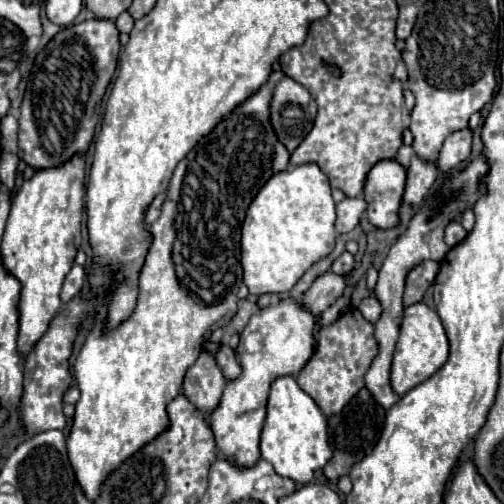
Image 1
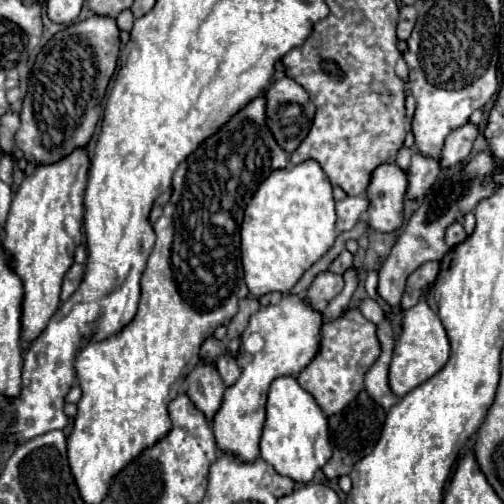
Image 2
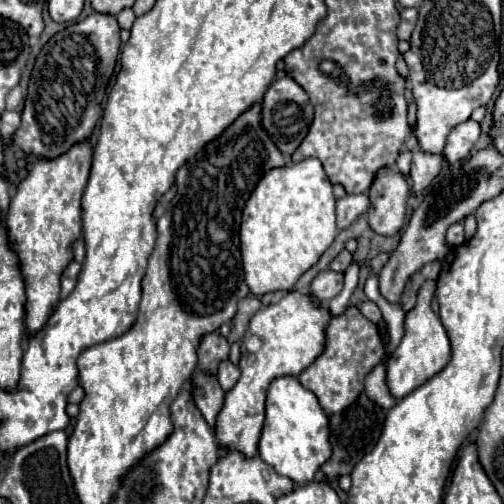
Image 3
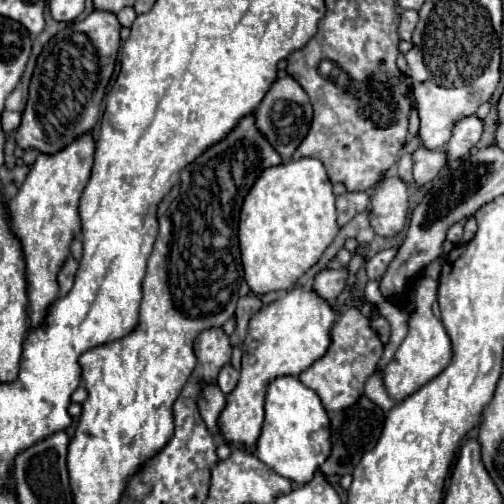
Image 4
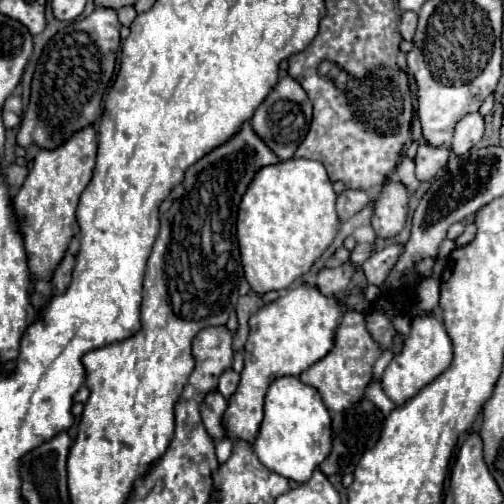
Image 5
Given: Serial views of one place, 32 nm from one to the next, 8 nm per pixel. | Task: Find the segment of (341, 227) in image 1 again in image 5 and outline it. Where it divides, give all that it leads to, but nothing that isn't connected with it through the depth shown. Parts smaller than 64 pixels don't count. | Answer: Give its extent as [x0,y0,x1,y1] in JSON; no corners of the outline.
[336,190,370,222]

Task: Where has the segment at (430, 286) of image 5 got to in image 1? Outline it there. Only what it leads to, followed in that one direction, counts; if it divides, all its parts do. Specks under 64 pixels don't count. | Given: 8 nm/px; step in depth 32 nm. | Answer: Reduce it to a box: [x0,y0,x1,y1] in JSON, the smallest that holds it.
[392,302,448,394]

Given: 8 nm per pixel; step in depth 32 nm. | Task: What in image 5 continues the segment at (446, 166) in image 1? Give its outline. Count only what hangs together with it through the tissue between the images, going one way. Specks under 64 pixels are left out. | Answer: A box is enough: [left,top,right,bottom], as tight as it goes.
[450,112,484,156]

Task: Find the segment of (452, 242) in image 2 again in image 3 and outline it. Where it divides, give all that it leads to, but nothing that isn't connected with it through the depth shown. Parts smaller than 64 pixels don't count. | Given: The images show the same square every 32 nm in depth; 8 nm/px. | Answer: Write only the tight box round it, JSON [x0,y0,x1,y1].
[446,222,464,246]

